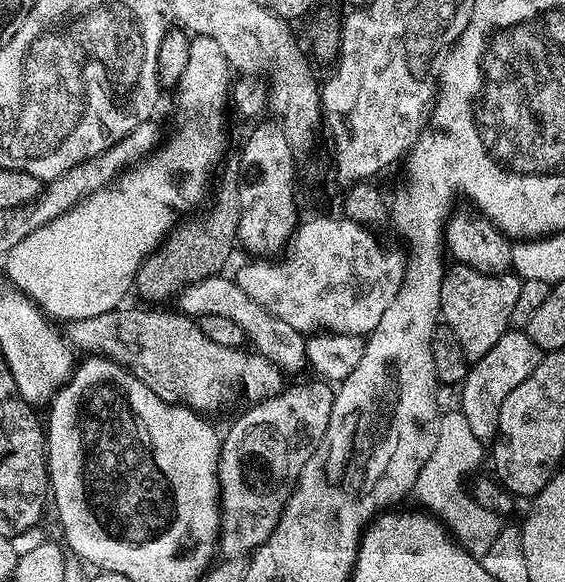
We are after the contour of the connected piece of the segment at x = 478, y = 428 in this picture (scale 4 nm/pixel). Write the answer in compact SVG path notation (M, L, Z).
M510 330L494 342L494 347L482 358L471 365L472 368L463 373L464 385L460 388L460 411L470 425L474 438L481 442L491 442L498 435L498 418L502 414L502 402L512 393L521 382L526 382L530 374L534 374L534 366L538 366L541 351L534 342L530 342L527 331Z

